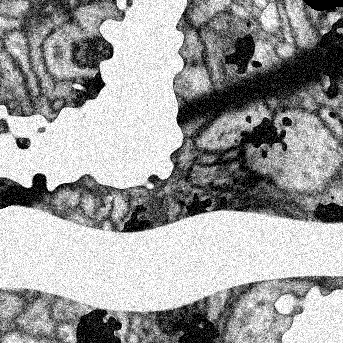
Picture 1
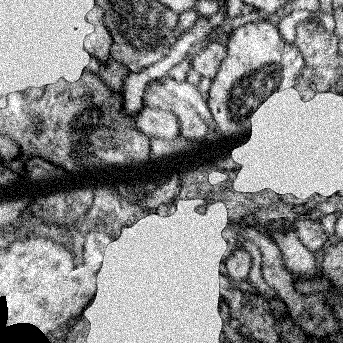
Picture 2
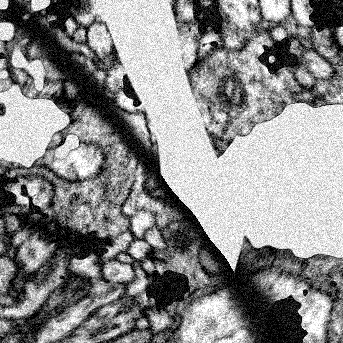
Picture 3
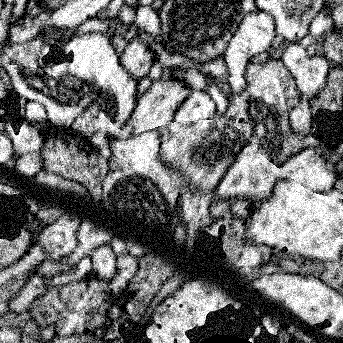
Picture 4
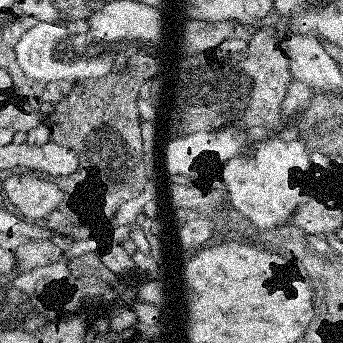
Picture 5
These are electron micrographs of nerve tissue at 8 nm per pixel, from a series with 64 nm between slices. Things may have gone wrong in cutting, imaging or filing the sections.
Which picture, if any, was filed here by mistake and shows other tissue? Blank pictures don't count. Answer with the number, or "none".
none

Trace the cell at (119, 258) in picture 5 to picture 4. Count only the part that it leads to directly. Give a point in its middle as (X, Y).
(103, 259)

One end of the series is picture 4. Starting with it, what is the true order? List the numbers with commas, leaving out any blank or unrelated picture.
4, 2, 3, 1, 5

